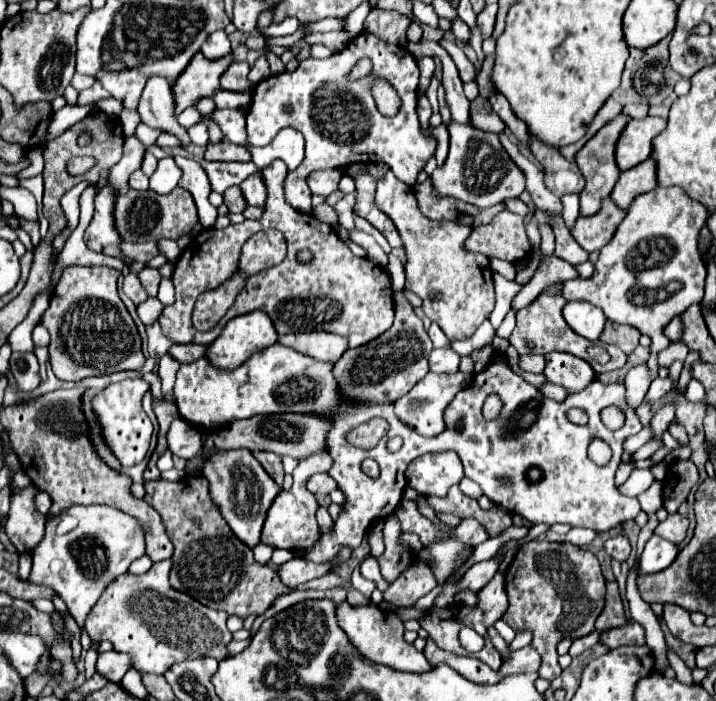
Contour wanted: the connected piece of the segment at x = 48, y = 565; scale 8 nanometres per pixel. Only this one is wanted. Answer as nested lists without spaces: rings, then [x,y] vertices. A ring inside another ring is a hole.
[[[73,505],[47,521],[45,537],[31,553],[33,567],[27,581],[53,587],[67,603],[77,625],[85,627],[87,613],[93,609],[105,587],[143,555],[145,533],[135,517],[107,505]]]

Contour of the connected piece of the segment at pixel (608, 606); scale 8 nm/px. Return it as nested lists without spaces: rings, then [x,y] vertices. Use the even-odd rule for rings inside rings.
[[[607,581],[605,607],[603,607],[603,613],[595,621],[595,629],[597,631],[607,631],[607,629],[613,629],[613,627],[621,627],[625,623],[627,623],[627,619],[623,615],[623,605],[621,605],[617,583],[615,581]]]

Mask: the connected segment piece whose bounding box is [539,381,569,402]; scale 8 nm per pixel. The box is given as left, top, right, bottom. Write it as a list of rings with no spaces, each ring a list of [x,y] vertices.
[[[545,381],[541,387],[539,387],[539,391],[543,391],[547,399],[555,399],[557,402],[564,401],[569,395],[564,387],[553,385],[553,383],[547,383],[547,381]]]

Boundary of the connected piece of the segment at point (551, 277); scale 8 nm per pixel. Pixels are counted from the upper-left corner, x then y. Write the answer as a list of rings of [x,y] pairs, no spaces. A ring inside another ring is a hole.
[[[541,225],[541,249],[545,253],[545,259],[543,263],[539,265],[537,273],[533,275],[533,279],[519,291],[519,295],[515,295],[513,303],[511,303],[511,309],[523,309],[527,307],[547,285],[553,285],[557,281],[569,281],[569,279],[575,279],[577,277],[577,269],[573,265],[569,265],[567,261],[559,259],[553,255],[553,249],[555,249],[555,237],[553,237],[553,231],[551,227],[547,225]]]

